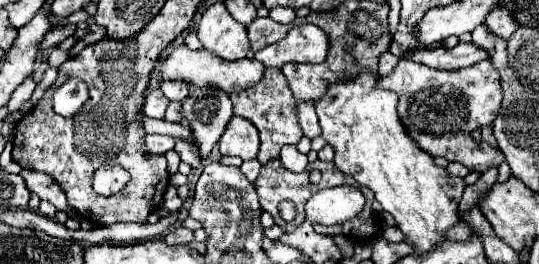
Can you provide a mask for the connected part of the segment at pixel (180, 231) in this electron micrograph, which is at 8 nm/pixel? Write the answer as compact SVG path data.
M185 227L171 229L171 231L165 235L165 243L169 243L169 245L191 243L191 241L193 241L193 231L191 231L191 229L185 229Z

